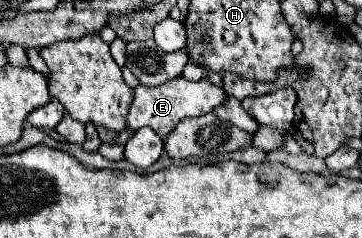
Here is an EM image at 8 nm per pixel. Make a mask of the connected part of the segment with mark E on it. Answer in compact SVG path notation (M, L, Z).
M175 77L159 87L145 87L137 85L133 89L133 103L127 113L127 125L131 131L137 131L141 127L151 127L157 131L161 139L165 139L175 125L185 117L199 117L209 113L213 107L221 105L227 99L225 91L221 87L215 87L209 79L201 81L187 81L183 77Z

